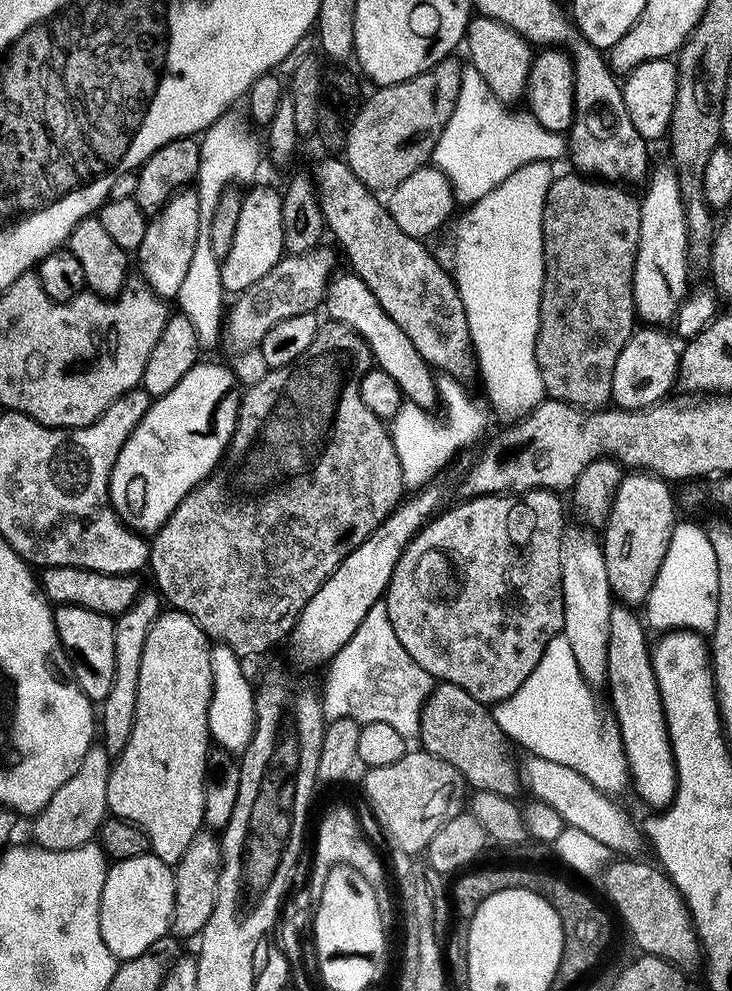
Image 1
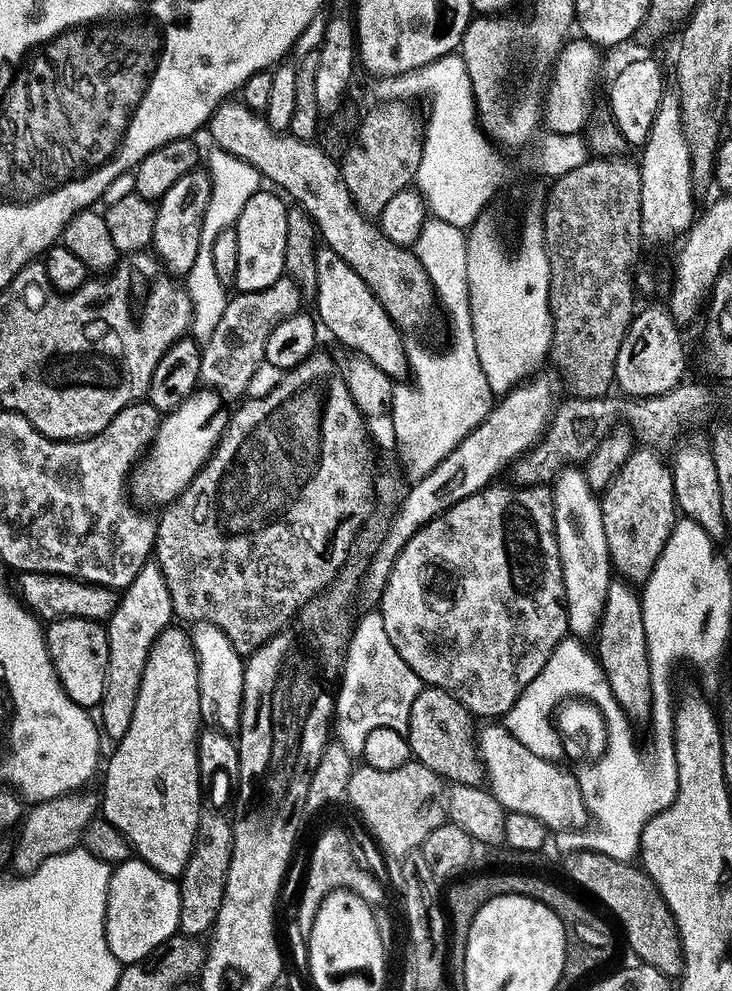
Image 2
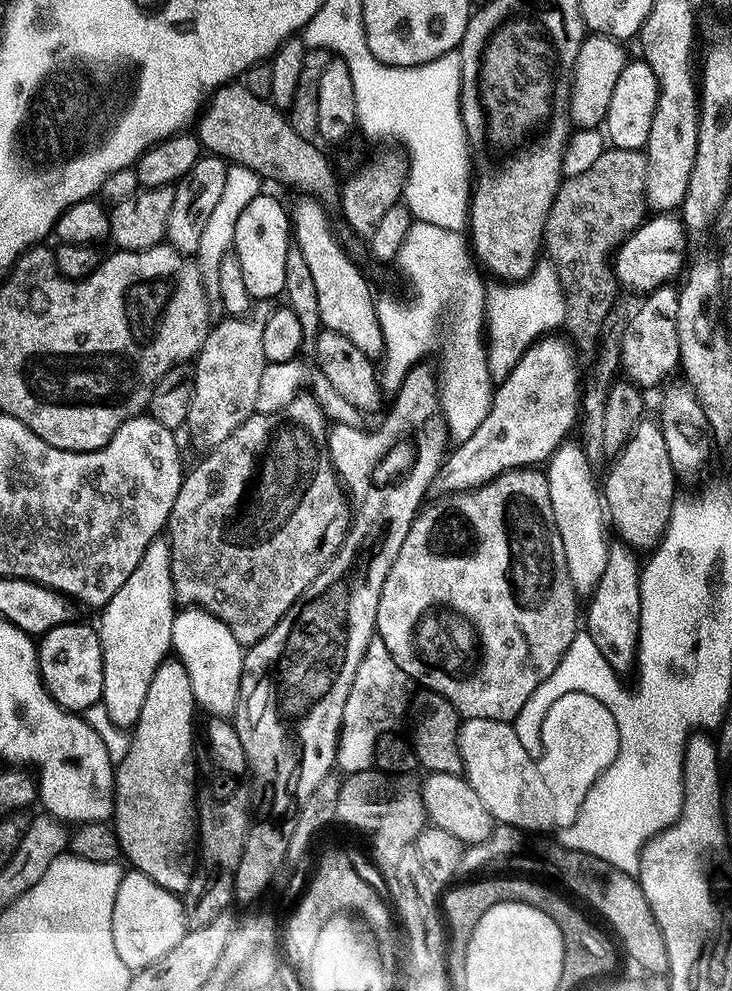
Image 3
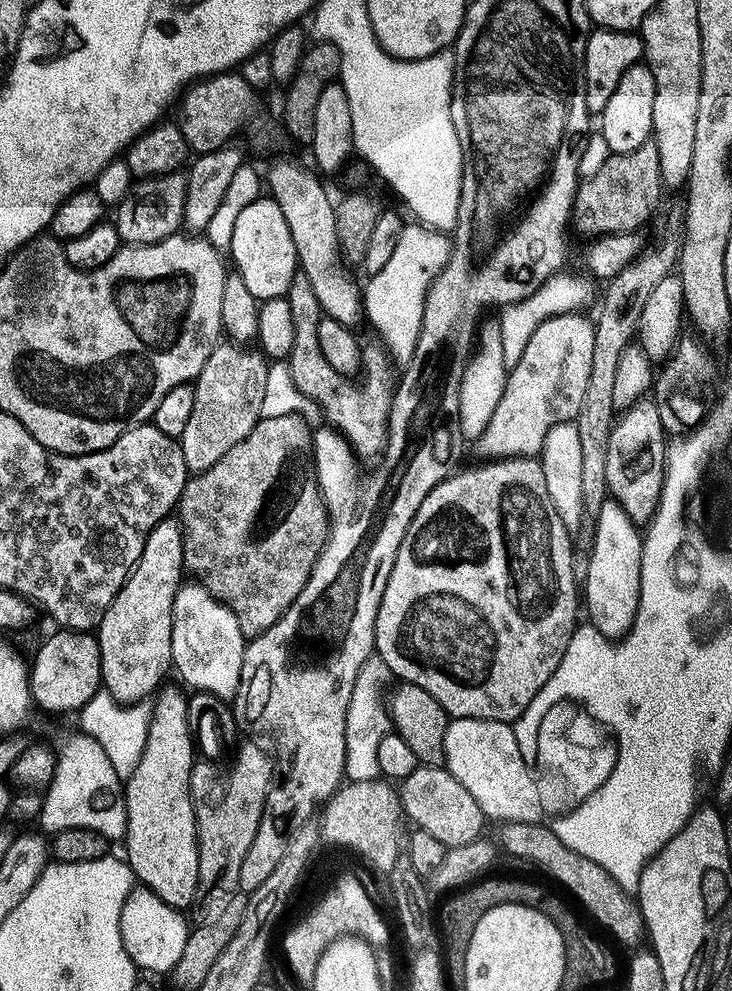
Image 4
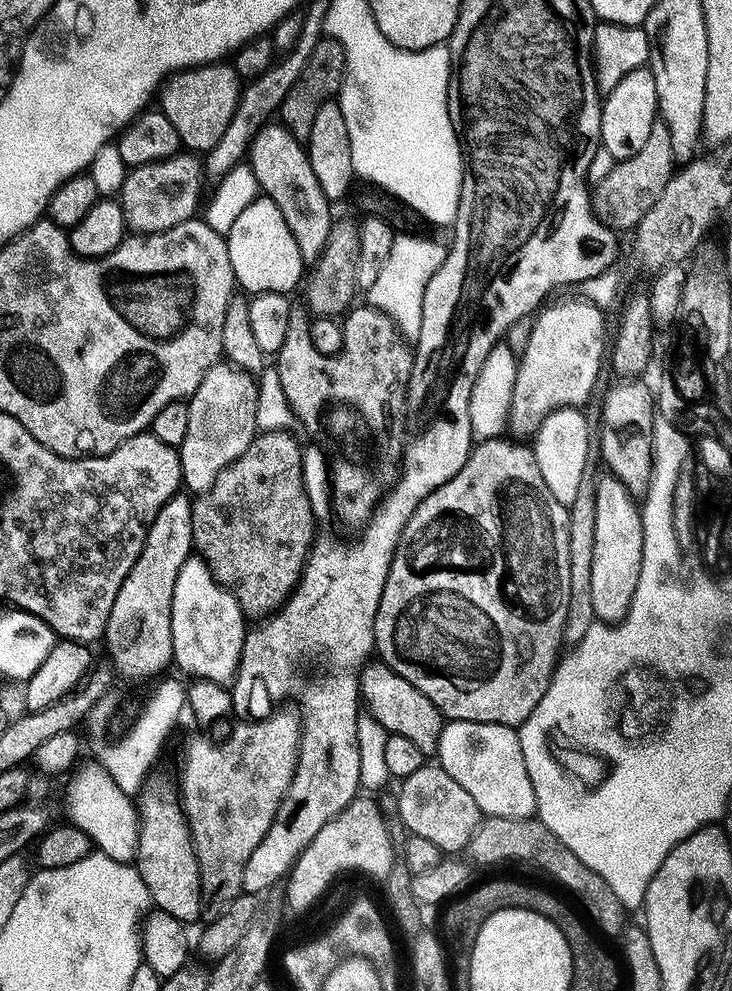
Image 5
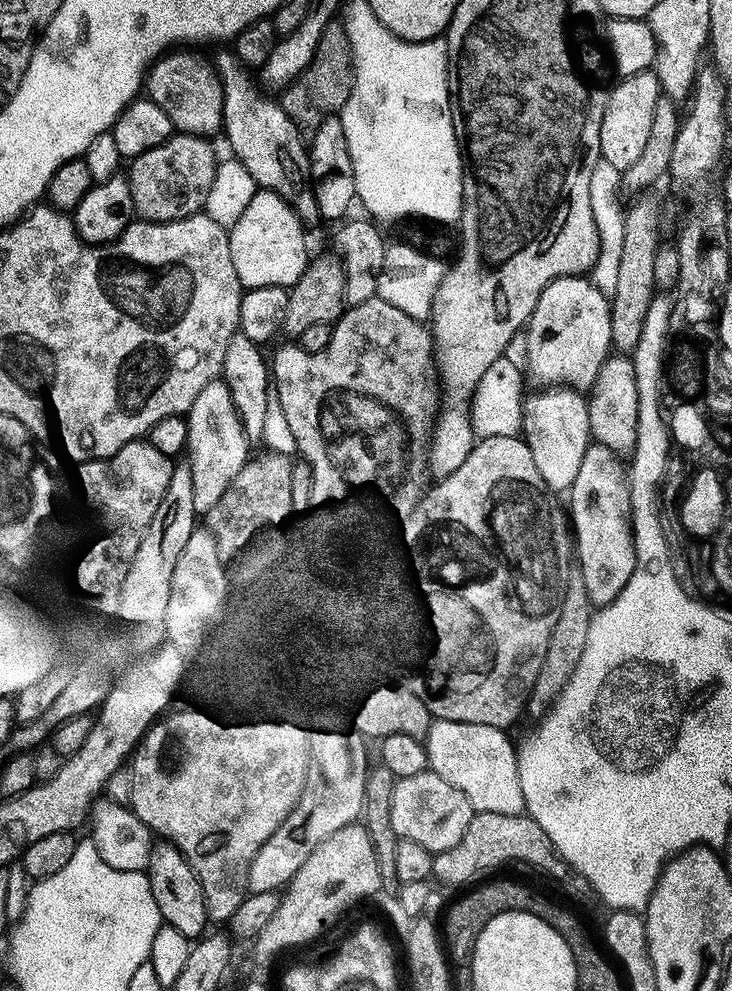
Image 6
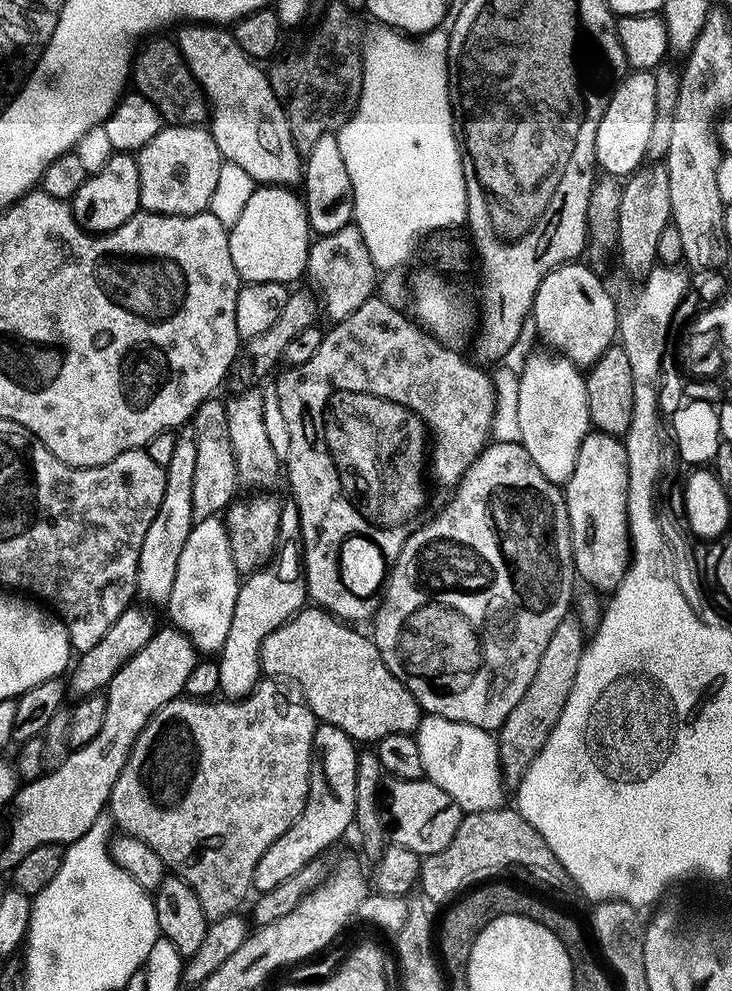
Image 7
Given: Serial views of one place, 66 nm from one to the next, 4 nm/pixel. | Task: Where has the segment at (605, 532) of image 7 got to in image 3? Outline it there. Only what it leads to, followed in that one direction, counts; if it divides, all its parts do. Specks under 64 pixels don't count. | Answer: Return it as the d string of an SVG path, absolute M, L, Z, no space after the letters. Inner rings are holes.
M616 542L609 547L606 570L598 586L590 593L592 600L588 604L588 637L602 650L602 658L617 674L631 673L636 663L636 650L640 646L640 615L642 614L642 594L640 578L641 561L636 561L637 553L623 542Z

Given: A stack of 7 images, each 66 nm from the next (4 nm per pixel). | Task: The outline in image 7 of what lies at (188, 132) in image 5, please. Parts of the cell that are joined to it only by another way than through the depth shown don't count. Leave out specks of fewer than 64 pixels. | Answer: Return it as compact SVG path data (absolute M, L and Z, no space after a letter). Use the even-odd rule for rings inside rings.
M158 36L145 41L133 57L130 68L133 87L148 101L154 103L155 109L167 125L177 124L179 120L185 124L201 125L210 116L208 100L204 97L192 72L189 71L188 64L179 48L171 39L166 40L162 37Z

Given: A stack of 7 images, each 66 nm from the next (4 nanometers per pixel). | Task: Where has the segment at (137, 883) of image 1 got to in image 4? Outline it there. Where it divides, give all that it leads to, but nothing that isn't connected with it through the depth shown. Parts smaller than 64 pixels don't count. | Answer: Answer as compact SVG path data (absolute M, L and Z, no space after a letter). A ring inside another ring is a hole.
M133 887L122 906L120 919L122 942L126 946L126 954L130 954L137 969L171 973L182 958L182 950L186 950L189 931L190 924L185 913L162 902L162 898L158 898L158 894L154 894L149 888Z

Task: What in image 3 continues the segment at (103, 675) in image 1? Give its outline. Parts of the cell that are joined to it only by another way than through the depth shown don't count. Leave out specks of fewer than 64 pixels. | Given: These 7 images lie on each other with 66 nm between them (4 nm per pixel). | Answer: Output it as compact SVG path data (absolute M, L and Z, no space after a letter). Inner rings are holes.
M63 624L54 626L45 632L38 640L38 659L40 662L40 680L44 688L52 695L52 700L58 702L67 712L77 714L87 713L87 708L99 705L102 701L102 642L99 631L88 624Z

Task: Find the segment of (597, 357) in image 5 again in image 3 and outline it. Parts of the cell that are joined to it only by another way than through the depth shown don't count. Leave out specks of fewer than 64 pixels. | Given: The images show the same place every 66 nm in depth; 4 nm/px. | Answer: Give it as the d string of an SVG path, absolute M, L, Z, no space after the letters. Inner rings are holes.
M549 334L531 344L514 370L510 370L510 374L495 385L492 405L481 425L470 438L459 441L449 456L447 453L443 457L438 474L432 480L430 492L433 497L443 498L457 492L469 492L471 488L488 484L503 472L543 465L565 443L567 436L564 435L571 428L573 431L582 408L582 387L580 388L580 372L576 369L576 356L572 353L573 345L567 339L559 340L558 337L559 335Z

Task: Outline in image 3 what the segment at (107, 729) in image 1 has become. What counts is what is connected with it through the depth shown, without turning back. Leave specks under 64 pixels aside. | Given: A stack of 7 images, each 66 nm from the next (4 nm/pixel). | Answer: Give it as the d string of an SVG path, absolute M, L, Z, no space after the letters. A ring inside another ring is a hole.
M157 538L146 546L142 562L134 566L134 574L122 582L118 594L99 613L102 709L114 727L128 730L138 722L142 702L146 702L146 690L150 690L150 678L165 663L164 655L172 652L172 627L177 611L178 601L170 574L170 546L167 539Z

